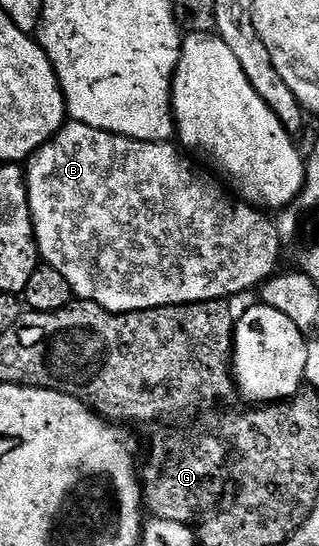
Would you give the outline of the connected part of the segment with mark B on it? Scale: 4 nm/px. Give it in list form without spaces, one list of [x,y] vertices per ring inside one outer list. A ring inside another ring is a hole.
[[[69,121],[57,130],[56,137],[44,143],[27,161],[27,166],[24,168],[25,184],[40,258],[48,266],[59,269],[63,277],[67,277],[67,285],[71,285],[78,300],[97,303],[103,309],[115,312],[142,311],[180,303],[202,303],[208,299],[228,300],[229,295],[241,295],[252,287],[253,290],[260,288],[261,284],[266,279],[272,278],[278,270],[277,262],[281,259],[283,238],[276,231],[274,220],[270,216],[265,216],[268,214],[264,210],[250,207],[248,203],[243,203],[234,197],[212,174],[201,176],[195,168],[189,167],[190,160],[173,146],[172,142],[148,143],[138,139],[128,139],[103,129],[91,129],[91,125]]]

